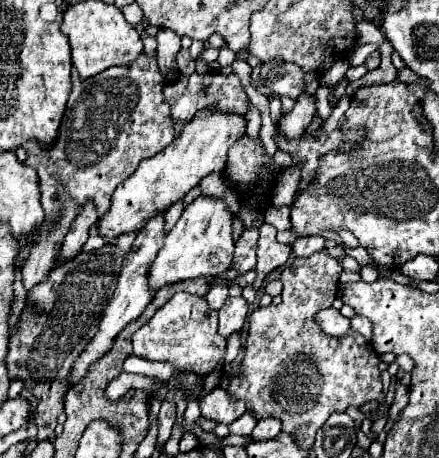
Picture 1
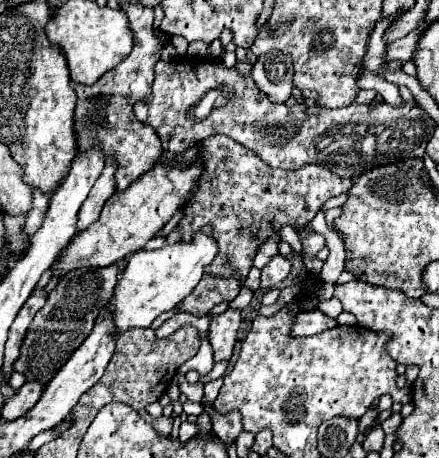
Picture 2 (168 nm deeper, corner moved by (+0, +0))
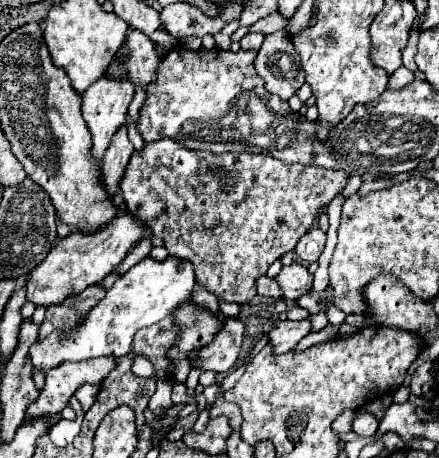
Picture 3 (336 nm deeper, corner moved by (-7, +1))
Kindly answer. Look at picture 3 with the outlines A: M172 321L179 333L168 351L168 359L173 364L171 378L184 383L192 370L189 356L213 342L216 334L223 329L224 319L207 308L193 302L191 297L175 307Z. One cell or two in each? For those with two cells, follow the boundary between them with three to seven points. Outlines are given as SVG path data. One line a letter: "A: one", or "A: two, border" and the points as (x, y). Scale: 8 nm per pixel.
A: one

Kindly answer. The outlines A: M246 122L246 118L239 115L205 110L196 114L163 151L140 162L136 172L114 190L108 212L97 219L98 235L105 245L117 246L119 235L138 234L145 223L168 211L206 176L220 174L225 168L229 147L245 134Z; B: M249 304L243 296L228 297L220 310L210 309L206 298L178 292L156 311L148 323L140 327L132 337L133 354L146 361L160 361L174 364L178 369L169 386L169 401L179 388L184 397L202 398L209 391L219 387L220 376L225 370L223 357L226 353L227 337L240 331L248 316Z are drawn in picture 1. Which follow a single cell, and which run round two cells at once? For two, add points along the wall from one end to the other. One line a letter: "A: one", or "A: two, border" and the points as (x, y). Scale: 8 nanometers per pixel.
A: one
B: two, border (218, 312), (216, 329), (225, 338)

